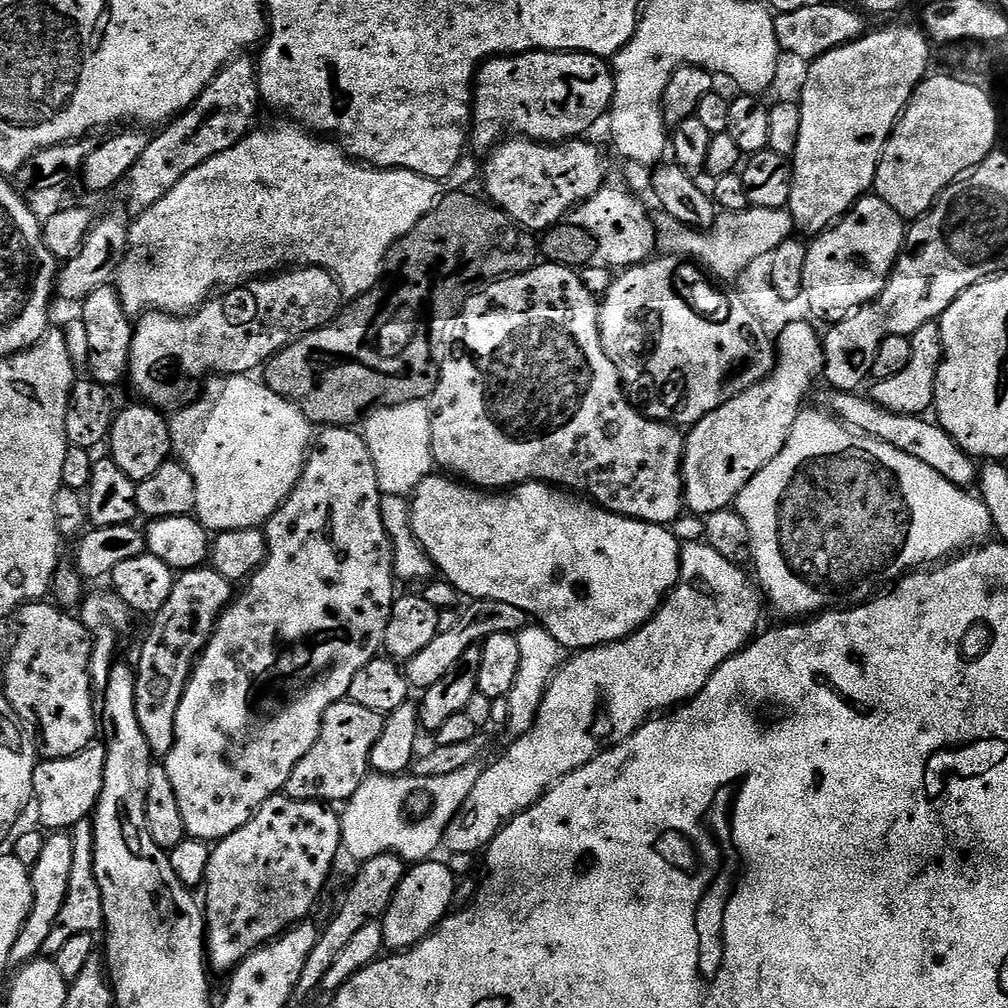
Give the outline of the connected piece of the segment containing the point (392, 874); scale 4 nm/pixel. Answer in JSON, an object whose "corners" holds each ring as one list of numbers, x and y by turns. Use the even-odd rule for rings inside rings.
{"corners":[[387,852,363,861,357,868,360,869,352,880,352,889,345,894,336,917,328,925,323,925,310,958,306,958,306,966,302,966,302,978,298,978,296,983,295,999,297,1001,306,999,312,991,315,993,319,989,322,978,326,978,326,970,334,966,334,958,338,958,338,954,346,950,346,945,352,941,354,934,358,934,358,930,362,930,362,926,370,926,370,922,380,920,388,911,390,902,404,877,406,864,395,853]]}

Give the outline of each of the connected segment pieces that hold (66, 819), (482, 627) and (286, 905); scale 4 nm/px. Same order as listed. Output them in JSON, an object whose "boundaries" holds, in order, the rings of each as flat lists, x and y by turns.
{"boundaries":[[[93,742,81,750,79,756,58,758,57,760,41,759,34,770,34,809,48,830,70,830,78,822,89,819,95,813,96,804,100,801,106,758,108,750,103,743]],[[473,599,472,604,463,609,460,613,460,621,454,630,445,633,438,633,434,642,426,646,426,650,421,650,419,654,414,654,414,658,406,661,406,675,409,685,413,689,423,690,434,686,434,682,439,682,441,678,446,678,450,670,470,650,477,642,484,641,490,634,519,634,524,628,529,627,530,617,526,610,518,610,518,606,510,606,510,602,498,602,497,600,477,600]],[[277,794,271,796,258,811,252,813,250,822,246,822,246,826,234,830,234,834,230,834,225,840,219,841,212,848,210,866,206,870,206,878,202,885,202,893,204,892,202,900,206,905,206,960,213,969,216,967,218,971,224,972,223,974,231,973,232,969,245,960,254,949,261,948,263,944,276,939,280,933,288,931,292,925,301,923,307,917,304,915,315,906,316,899,319,898,320,891,323,890,324,883,327,882,328,875,331,874,332,867,336,864,336,855,341,855,342,852,340,812,332,808,335,807,318,800,295,800,287,796,287,794]]]}

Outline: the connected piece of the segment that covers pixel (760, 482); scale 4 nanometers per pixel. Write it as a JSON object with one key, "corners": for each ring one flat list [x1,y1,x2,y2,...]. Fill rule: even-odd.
{"corners":[[802,414,799,416,788,435,787,448,782,450,782,454,778,454,778,458,774,458,774,462,770,462,762,470,758,470,758,474,754,474,754,478,750,478,750,482,740,491,739,496,734,501,735,511,743,517,750,530,750,538,752,539,750,556,754,564,756,560,757,573,755,572,755,575,758,577,759,587,762,589,767,603,771,607,773,604,782,615,788,616,784,618,808,618,813,614,831,609,833,605,855,606,869,594,875,593,877,591,875,588,879,584,886,583,885,585,887,585,921,566,943,561,945,558,983,541,987,537,984,535,993,531,992,515,979,495,962,489,957,484,952,484,945,476,938,474,938,470,930,470,930,466,926,466,926,462,918,462,918,458,914,458,878,438,865,436,849,428,835,415,827,415,808,416,808,414]]}

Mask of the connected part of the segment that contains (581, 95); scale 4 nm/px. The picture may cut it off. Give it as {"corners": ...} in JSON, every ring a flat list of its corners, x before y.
{"corners":[[517,52,514,56,491,57,476,73,471,147,491,150,509,134,541,142,563,142,583,137,603,116,605,119,609,115,615,86,611,63,605,57,589,52]]}

